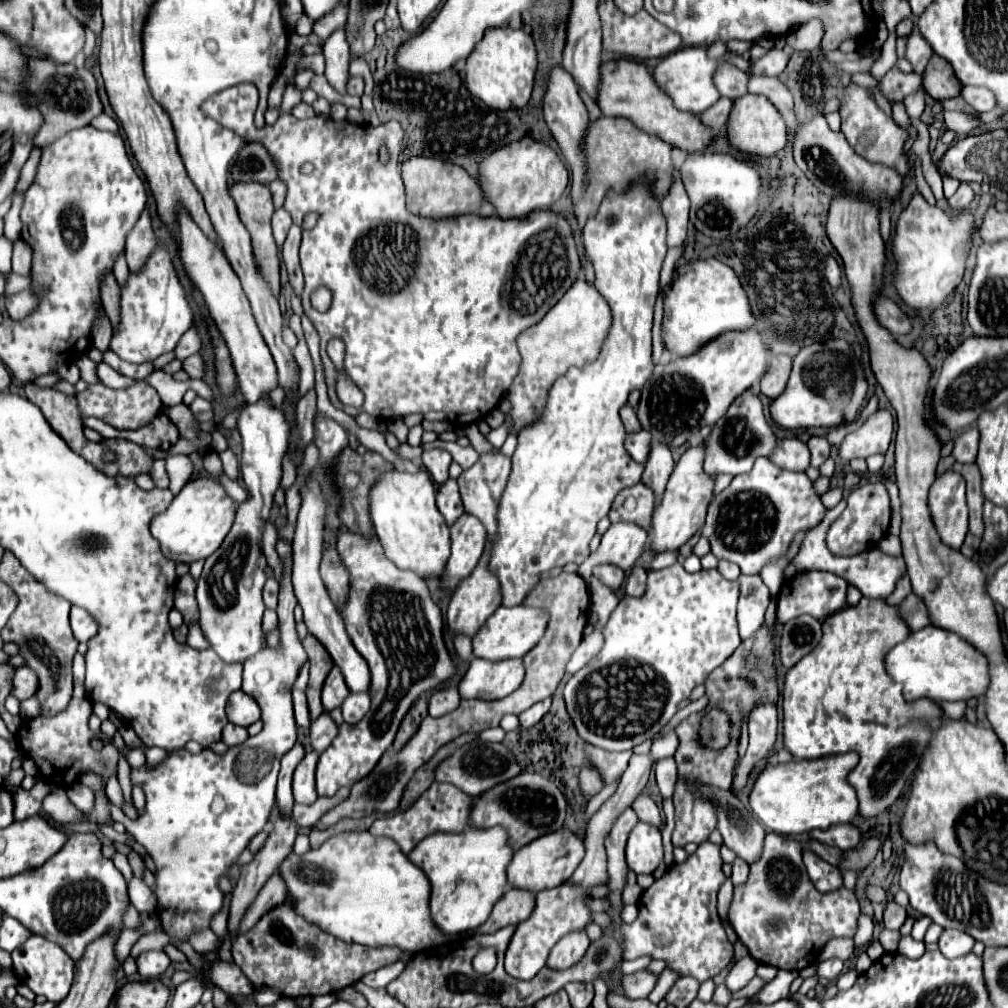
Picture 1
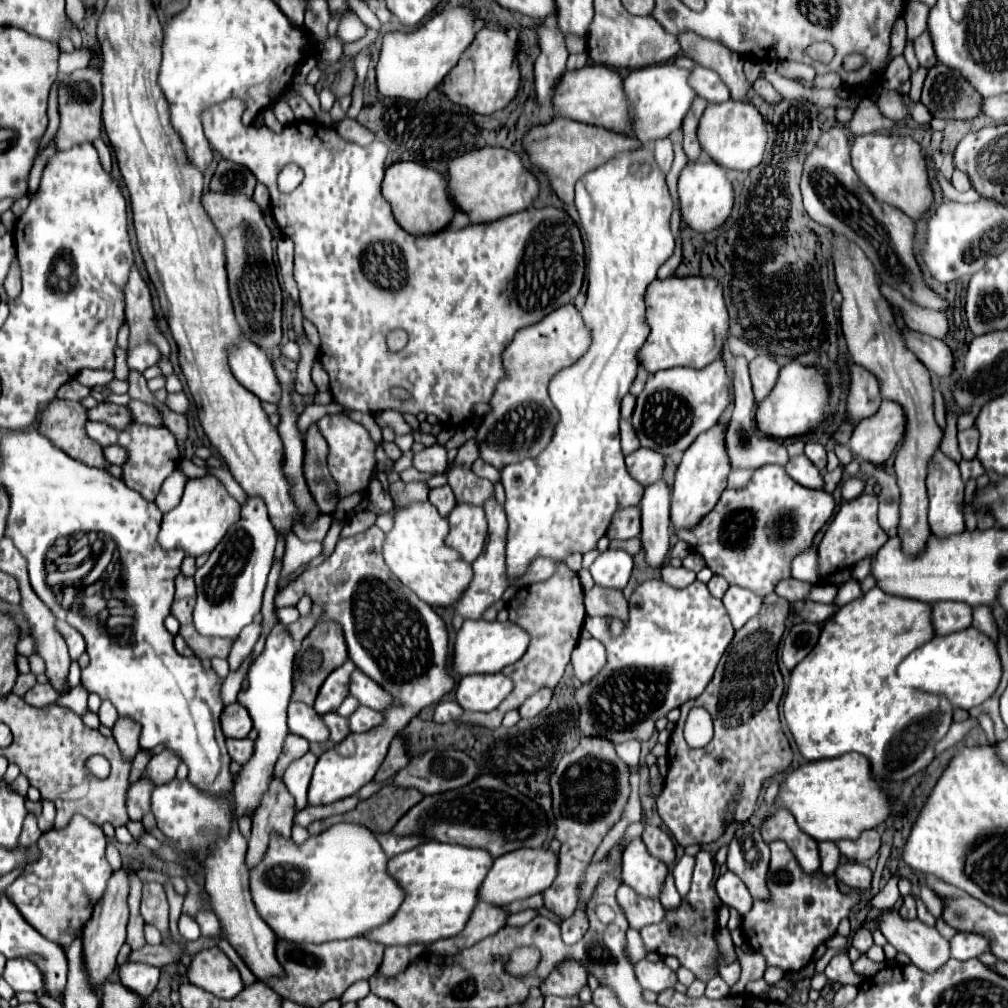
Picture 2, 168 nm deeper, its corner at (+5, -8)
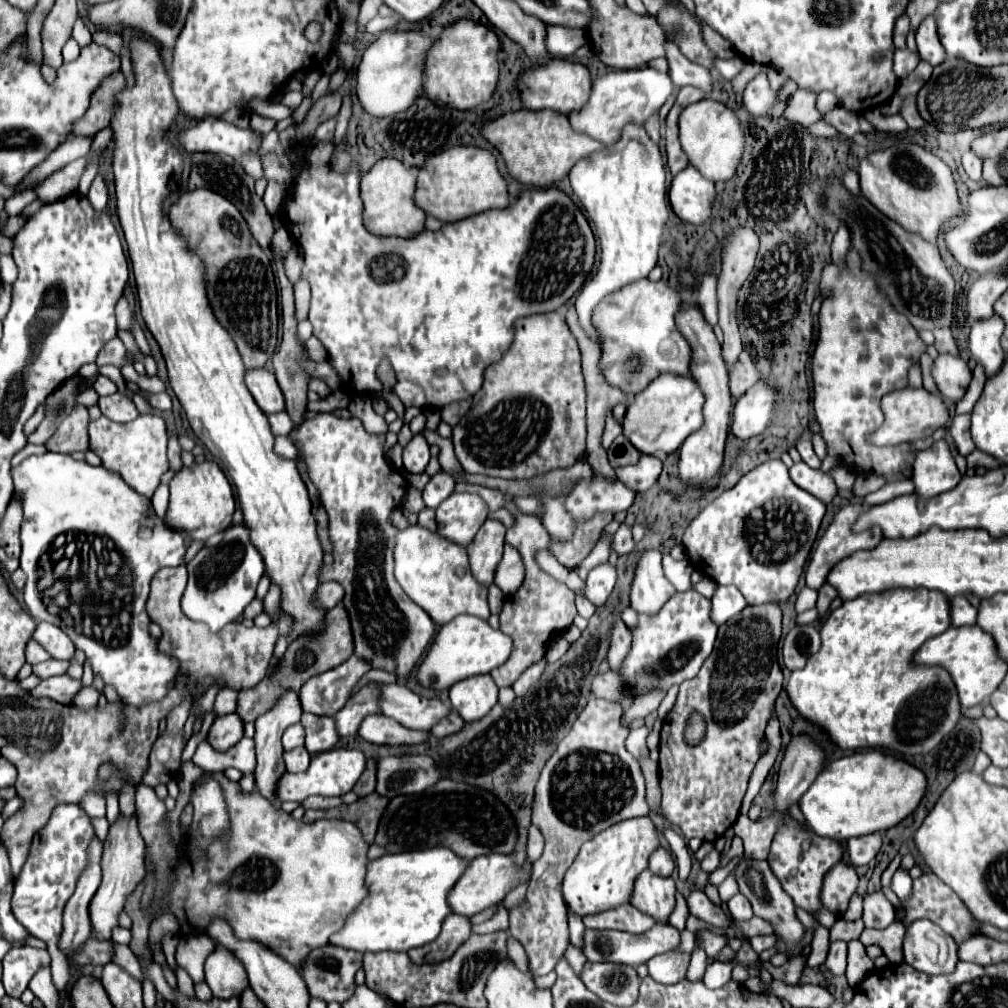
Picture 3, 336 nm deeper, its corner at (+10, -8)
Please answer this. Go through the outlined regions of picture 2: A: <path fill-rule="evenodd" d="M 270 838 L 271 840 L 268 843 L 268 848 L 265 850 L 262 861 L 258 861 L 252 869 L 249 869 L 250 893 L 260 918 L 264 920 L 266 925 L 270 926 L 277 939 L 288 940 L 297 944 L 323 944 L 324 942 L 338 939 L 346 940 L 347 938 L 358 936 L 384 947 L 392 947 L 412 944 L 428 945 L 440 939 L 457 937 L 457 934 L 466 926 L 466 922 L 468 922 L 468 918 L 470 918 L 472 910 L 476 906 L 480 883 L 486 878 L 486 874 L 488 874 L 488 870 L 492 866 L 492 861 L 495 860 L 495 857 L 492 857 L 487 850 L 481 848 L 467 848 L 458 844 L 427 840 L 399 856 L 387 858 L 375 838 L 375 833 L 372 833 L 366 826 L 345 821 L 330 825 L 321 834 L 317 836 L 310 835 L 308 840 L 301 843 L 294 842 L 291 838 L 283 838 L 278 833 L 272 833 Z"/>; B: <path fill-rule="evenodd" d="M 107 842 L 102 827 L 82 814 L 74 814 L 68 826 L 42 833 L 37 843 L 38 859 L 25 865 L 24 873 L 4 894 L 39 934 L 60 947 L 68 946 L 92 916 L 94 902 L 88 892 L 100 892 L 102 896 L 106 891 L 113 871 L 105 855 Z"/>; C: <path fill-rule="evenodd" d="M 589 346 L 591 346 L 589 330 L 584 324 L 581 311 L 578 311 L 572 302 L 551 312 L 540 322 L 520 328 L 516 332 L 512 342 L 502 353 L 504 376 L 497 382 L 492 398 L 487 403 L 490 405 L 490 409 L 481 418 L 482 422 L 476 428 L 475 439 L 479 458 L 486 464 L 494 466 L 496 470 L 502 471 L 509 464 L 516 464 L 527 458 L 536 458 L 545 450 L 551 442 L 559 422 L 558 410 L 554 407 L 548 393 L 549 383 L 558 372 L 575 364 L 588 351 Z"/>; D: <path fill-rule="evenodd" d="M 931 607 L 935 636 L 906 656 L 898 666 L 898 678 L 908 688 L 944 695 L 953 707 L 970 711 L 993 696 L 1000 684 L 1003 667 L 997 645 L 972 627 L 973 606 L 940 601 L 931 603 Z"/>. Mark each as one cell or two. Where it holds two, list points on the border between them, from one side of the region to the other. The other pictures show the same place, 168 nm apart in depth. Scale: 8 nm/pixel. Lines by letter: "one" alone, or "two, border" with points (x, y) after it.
A: two, border (389, 858), (386, 870), (402, 890), (403, 899), (385, 922), (368, 929), (361, 936)
B: one
C: one
D: two, border (971, 625), (951, 633), (935, 635)

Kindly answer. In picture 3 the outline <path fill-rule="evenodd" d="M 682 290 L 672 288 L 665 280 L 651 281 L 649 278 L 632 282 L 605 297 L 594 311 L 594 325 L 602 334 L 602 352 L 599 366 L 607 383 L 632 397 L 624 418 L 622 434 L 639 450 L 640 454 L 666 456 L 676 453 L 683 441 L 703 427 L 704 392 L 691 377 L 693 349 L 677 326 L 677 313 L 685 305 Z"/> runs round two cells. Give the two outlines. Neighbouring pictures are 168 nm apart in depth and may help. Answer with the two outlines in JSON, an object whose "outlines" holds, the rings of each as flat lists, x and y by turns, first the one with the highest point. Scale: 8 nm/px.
{"outlines":[[[649,278,632,282,613,294,605,297,594,311,594,325,602,334,602,352,599,366,607,383,619,388,625,395,632,397,647,388,658,374,670,372,689,375,693,349,677,326,677,313,685,305,686,299,681,298,682,290,672,288,665,280,651,281]],[[670,372,658,374,647,388,632,396,625,413,622,434,639,450,640,454,666,456,676,453,683,441,703,427,704,392,689,375]]]}

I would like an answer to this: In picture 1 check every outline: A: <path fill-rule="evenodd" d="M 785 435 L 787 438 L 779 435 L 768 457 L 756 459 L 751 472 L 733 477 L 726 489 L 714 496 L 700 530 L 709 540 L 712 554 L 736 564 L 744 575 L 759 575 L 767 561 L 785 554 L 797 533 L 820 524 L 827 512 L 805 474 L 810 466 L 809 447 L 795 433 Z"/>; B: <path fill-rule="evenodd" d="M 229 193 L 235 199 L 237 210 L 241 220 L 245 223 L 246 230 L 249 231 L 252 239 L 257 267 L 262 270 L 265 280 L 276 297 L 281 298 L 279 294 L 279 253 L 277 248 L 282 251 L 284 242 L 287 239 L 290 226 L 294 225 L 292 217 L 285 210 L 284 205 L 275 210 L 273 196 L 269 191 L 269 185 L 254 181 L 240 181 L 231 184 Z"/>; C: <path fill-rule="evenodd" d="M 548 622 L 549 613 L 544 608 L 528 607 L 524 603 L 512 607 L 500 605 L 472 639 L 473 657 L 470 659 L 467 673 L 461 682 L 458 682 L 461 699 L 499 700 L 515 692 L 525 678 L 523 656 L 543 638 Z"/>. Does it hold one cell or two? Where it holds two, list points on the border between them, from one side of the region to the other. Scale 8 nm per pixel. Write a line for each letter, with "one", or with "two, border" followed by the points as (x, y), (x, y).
A: two, border (768, 457), (774, 464), (785, 469), (804, 471)
B: two, border (274, 209), (271, 217), (271, 230), (277, 247)
C: two, border (473, 657), (477, 656), (492, 661), (514, 657), (521, 659)

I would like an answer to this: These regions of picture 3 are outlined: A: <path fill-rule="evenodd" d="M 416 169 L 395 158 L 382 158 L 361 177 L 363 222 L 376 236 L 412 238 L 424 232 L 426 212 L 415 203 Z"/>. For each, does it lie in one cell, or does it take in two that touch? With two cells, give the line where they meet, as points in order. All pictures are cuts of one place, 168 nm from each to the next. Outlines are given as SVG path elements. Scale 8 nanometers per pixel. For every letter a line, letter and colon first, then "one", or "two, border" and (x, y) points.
A: one

